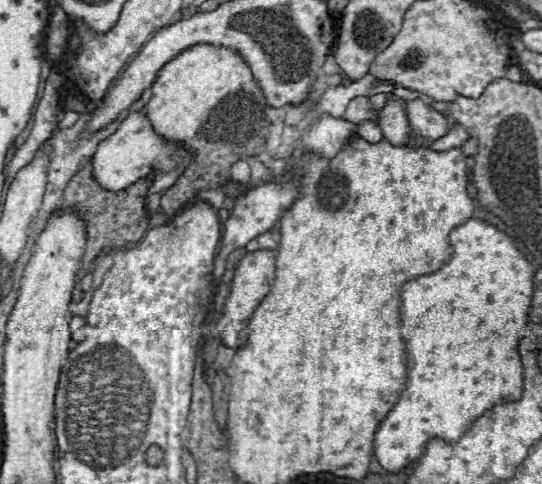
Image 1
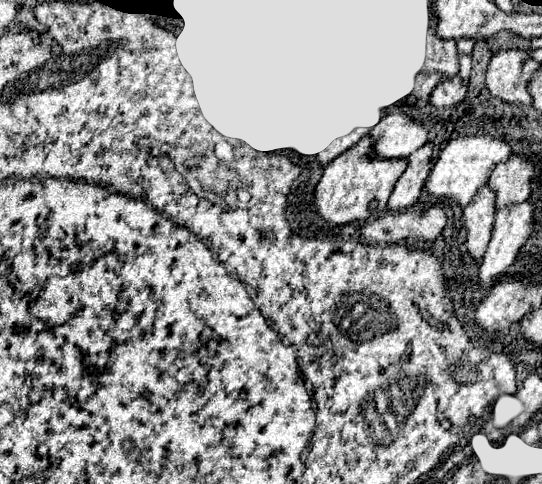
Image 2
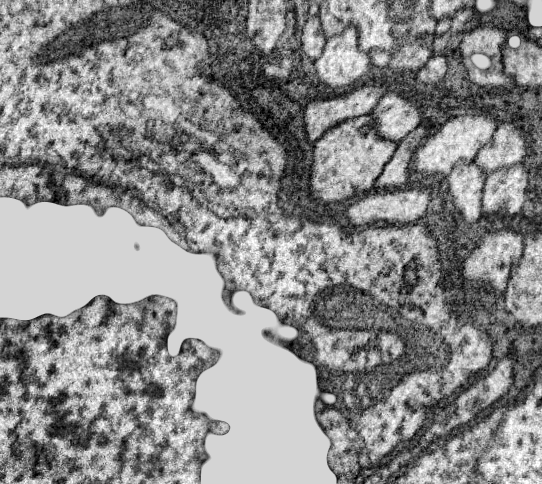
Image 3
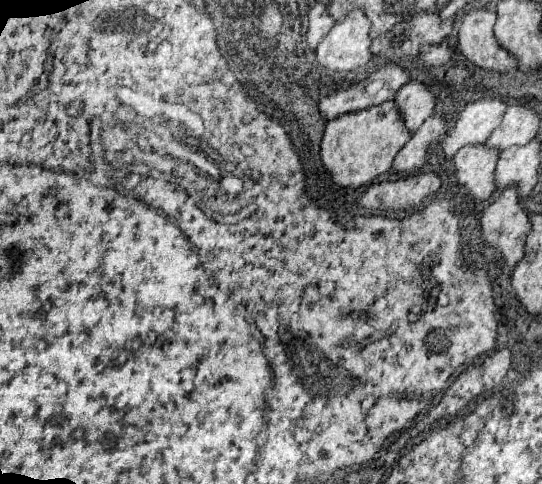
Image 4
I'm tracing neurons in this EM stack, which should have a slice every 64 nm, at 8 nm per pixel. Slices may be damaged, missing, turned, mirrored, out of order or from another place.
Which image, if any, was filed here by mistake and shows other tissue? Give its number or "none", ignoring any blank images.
1

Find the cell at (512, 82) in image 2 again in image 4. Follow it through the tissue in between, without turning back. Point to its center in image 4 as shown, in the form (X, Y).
(477, 43)

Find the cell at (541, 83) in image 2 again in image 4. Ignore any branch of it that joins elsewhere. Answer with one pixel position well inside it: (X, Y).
(518, 29)

